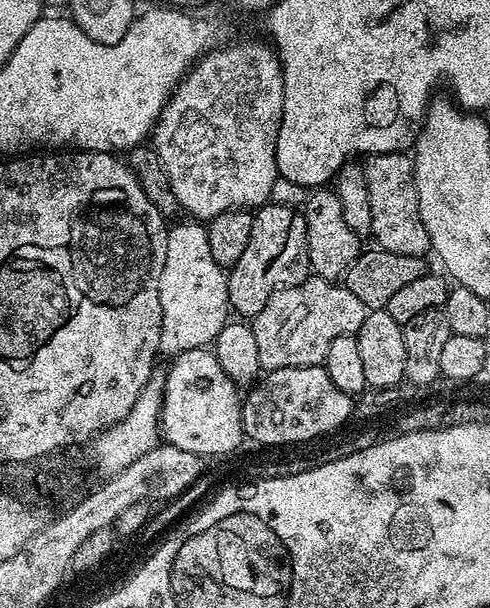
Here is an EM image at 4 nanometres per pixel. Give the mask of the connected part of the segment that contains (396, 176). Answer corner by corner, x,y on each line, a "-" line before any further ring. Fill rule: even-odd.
406,152
372,154
365,159
368,180
368,204
372,204
370,234
377,245
400,256
423,257
430,250
424,220
420,220
420,200
414,183
414,164

